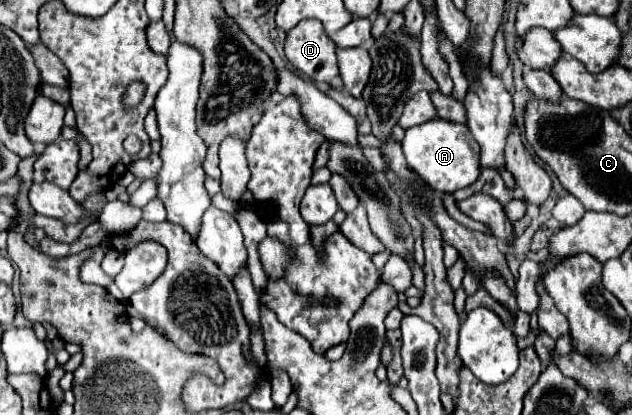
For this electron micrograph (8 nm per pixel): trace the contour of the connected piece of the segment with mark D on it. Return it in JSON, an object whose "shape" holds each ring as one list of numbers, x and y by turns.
{"shape":[[315,19,297,23,285,41,285,55,289,63,311,77,313,81,331,83,339,75,335,43,323,31,323,25]]}

